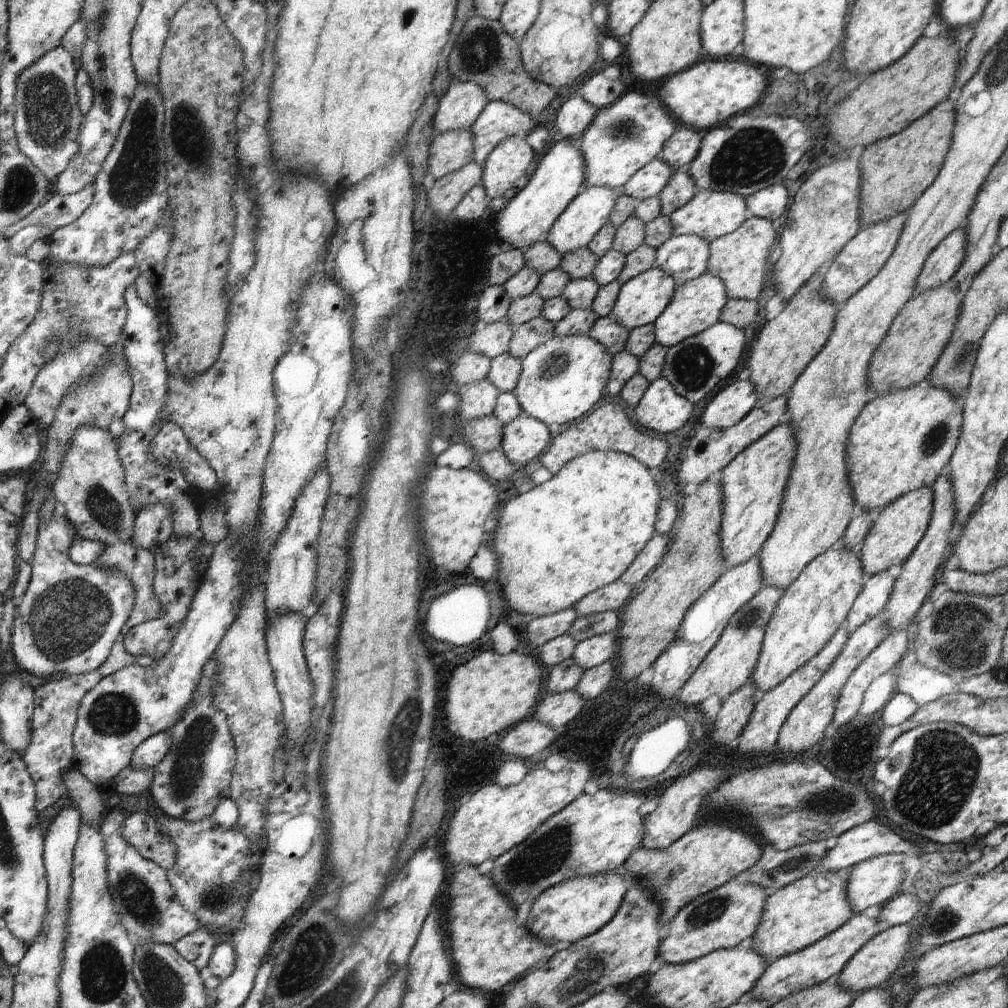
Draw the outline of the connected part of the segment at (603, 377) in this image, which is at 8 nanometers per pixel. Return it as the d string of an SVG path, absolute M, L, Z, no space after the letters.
M588 334L552 337L521 360L521 373L513 395L528 416L550 424L568 424L584 416L605 394L613 355Z

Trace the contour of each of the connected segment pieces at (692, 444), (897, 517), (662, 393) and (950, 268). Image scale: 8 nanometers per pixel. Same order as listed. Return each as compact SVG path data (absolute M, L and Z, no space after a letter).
M788 395L770 399L762 407L754 407L740 422L733 427L718 430L702 426L690 438L688 447L682 456L680 466L678 467L679 486L683 484L702 484L708 480L714 472L720 474L737 454L746 450L753 442L768 434L769 430L782 424L787 416Z
M922 487L897 498L884 509L874 513L871 527L862 544L856 549L866 576L887 572L891 566L904 564L927 531L933 509L931 487Z
M660 376L648 385L640 402L635 406L634 416L636 416L637 426L640 429L660 435L682 428L692 416L692 406L693 404L687 398L680 396L674 390L674 387L668 380Z
M965 228L956 229L944 238L928 255L917 278L912 297L949 283L951 276L966 257L966 245Z

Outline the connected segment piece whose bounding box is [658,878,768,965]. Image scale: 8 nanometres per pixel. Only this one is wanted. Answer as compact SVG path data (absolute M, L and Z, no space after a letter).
M734 878L720 886L720 888L692 899L692 902L682 907L682 910L665 925L665 934L659 944L658 958L666 964L679 965L695 961L714 950L731 949L738 946L742 940L754 934L760 920L762 920L763 906L767 898L768 896L764 894L761 886L752 883L741 883Z

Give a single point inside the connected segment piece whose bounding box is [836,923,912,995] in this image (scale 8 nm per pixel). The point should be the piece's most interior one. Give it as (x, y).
(874, 963)

